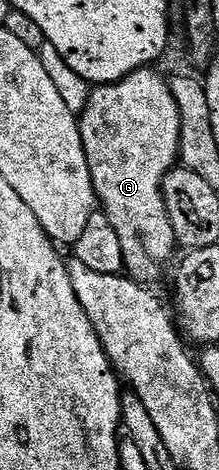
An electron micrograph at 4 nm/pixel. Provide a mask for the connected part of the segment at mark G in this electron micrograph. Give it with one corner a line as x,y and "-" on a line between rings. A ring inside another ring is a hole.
143,68
134,70
131,74
126,74
118,82
107,82
98,84
93,87
94,90
90,94
90,99
86,102
86,107
83,108
82,114
80,110
80,129
82,132
82,143
84,144
84,152
88,160
88,168
90,169
90,179
94,185
94,192
99,203
106,205
104,209
105,218
110,221
112,229
115,230
116,236
119,237
120,248
123,250
123,267
125,273
135,280
146,280
149,274
154,274
158,270
158,265
161,262
166,262
170,258
170,253
176,250
174,233
172,232
172,224
170,217
167,216
166,205
162,200
162,177
169,170
175,169
176,161
179,159
178,140
179,134
182,131
182,121
178,112
178,105
170,92
167,79
161,78
154,71
154,68

